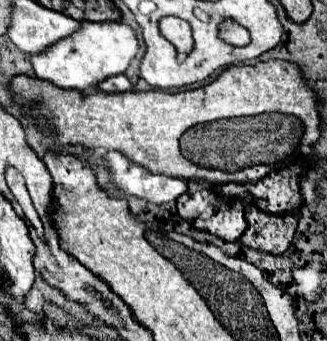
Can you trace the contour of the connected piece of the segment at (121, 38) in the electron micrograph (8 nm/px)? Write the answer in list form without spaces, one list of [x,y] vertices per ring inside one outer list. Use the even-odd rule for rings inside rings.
[[[83,22],[83,26],[75,34],[59,40],[51,48],[47,48],[47,52],[31,54],[31,62],[33,62],[35,74],[39,80],[47,80],[47,82],[55,84],[57,88],[71,88],[71,90],[81,90],[81,94],[89,94],[85,90],[97,88],[105,78],[125,74],[125,70],[129,68],[137,50],[139,50],[139,40],[129,24],[125,24],[125,22]]]

